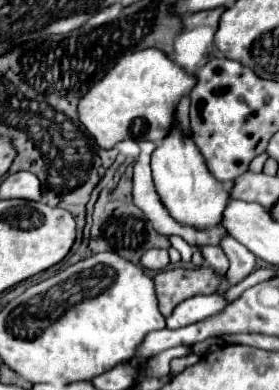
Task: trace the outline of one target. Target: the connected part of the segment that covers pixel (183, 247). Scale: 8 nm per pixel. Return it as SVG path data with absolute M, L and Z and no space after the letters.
M169 237L169 241L181 253L181 261L183 263L189 263L191 261L191 255L193 255L193 247L185 239L181 239L181 237Z

